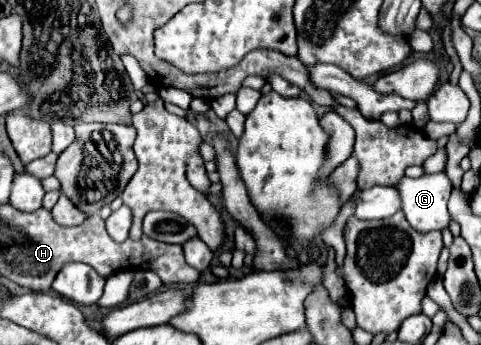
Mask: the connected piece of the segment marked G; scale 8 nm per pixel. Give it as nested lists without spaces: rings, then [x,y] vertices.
[[[445,172],[423,174],[421,178],[403,178],[399,182],[403,198],[403,214],[409,224],[419,232],[445,230],[451,222],[447,212],[447,200],[453,190]]]

